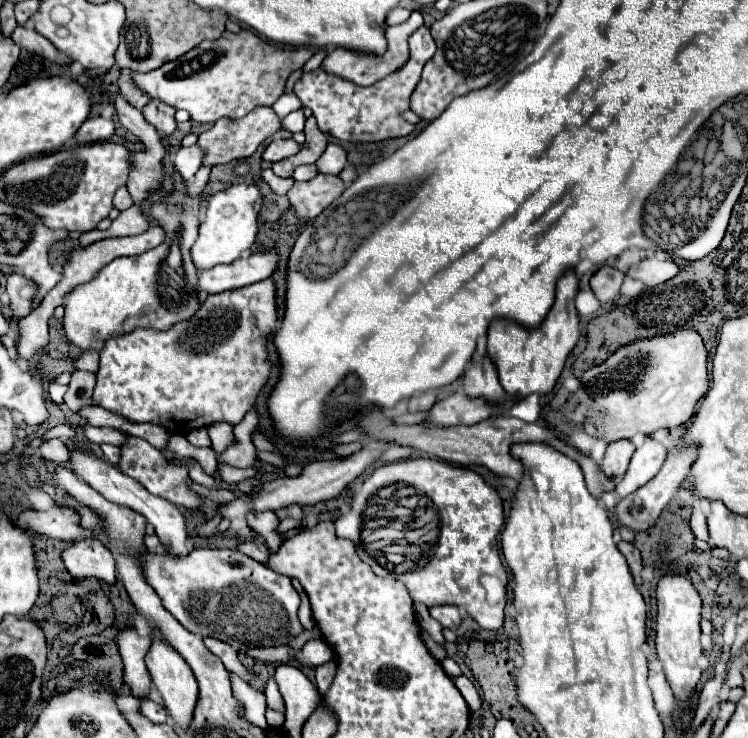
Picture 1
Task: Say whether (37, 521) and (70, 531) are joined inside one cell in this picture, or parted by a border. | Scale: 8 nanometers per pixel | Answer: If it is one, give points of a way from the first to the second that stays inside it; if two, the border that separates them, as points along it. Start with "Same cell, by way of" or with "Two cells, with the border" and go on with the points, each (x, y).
Same cell, by way of (54, 527)

